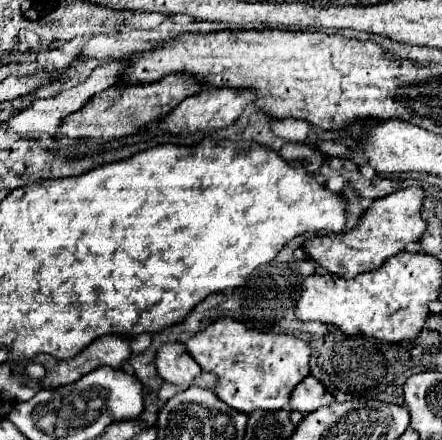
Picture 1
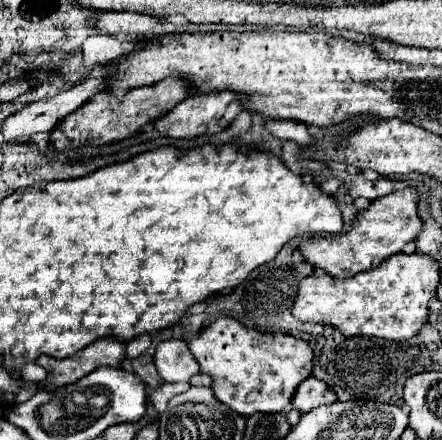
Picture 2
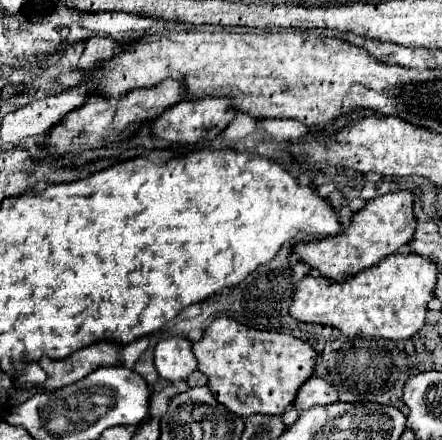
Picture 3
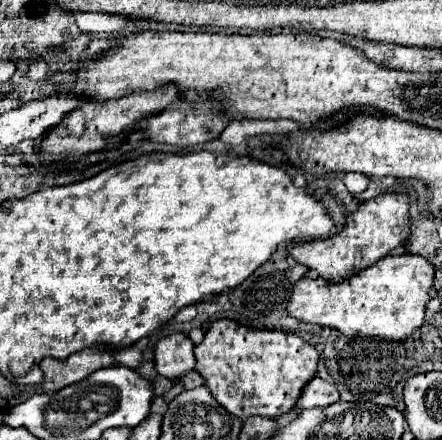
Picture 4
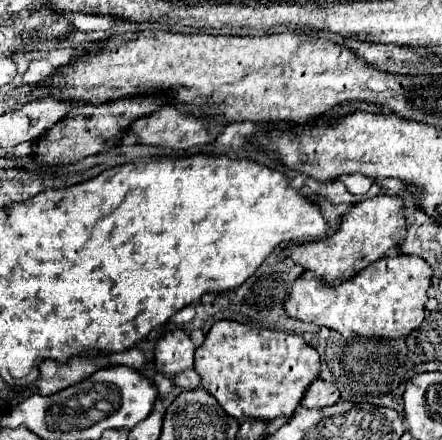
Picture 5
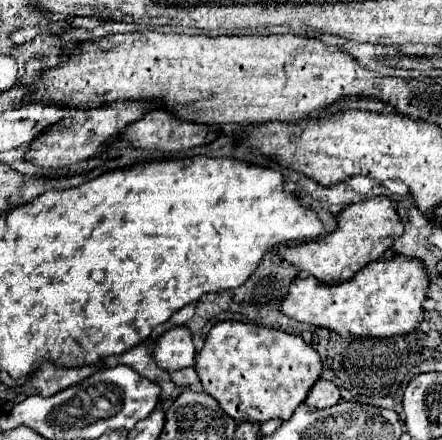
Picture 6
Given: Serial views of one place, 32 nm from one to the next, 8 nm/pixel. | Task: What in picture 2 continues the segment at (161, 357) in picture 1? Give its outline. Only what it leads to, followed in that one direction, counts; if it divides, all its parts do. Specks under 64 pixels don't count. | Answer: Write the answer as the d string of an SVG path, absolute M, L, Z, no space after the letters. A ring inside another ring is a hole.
M184 338L160 342L154 352L154 364L166 382L190 382L190 378L200 372L198 362Z

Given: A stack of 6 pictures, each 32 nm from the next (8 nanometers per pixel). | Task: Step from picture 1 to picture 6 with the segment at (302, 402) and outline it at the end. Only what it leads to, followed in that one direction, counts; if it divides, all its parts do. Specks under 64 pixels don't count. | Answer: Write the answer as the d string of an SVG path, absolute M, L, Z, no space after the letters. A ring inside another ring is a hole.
M318 380L306 398L306 404L312 408L328 408L338 402L340 402L340 390L334 382L328 380Z

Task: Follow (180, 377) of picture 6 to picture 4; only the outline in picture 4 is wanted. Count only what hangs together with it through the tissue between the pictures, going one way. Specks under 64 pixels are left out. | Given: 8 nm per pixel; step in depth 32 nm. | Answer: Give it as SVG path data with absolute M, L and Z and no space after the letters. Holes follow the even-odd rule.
M190 370L188 374L184 374L180 380L178 380L184 388L198 388L198 386L202 386L204 384L204 378L200 378L200 374L196 372L196 370Z

